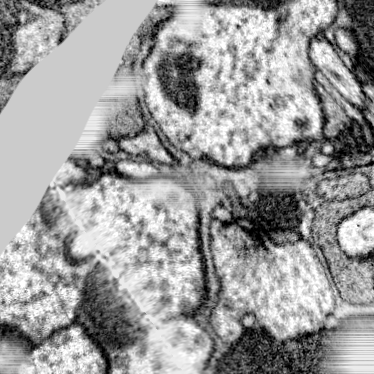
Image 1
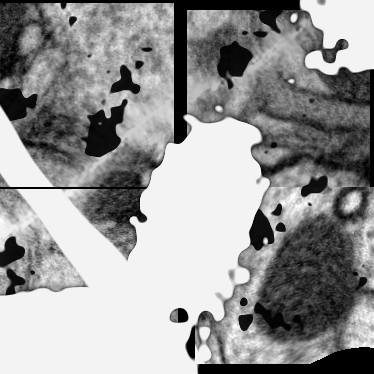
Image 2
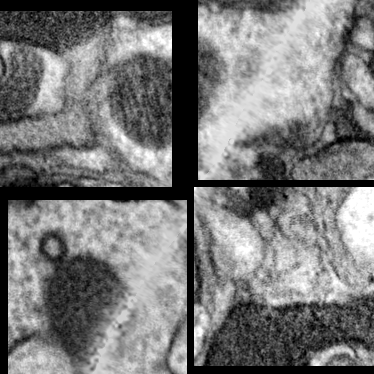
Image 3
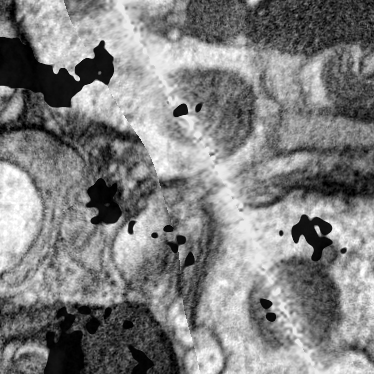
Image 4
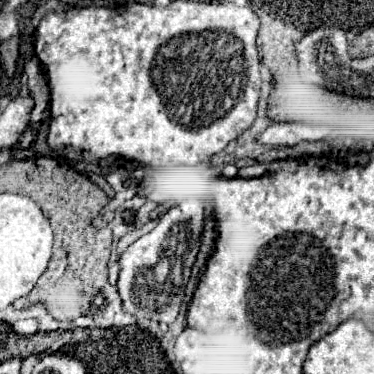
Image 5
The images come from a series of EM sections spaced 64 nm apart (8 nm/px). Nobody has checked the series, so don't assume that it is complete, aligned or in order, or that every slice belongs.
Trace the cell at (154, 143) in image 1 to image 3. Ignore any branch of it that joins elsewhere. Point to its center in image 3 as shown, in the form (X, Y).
(93, 159)

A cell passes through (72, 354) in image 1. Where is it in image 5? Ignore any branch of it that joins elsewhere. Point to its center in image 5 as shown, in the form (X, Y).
(354, 367)

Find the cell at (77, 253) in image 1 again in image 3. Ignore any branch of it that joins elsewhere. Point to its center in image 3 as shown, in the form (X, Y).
(53, 247)

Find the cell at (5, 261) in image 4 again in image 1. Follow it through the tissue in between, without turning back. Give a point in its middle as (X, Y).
(366, 232)

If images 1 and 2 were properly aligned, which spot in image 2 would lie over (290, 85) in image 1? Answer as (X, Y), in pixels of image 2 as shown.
(114, 75)

